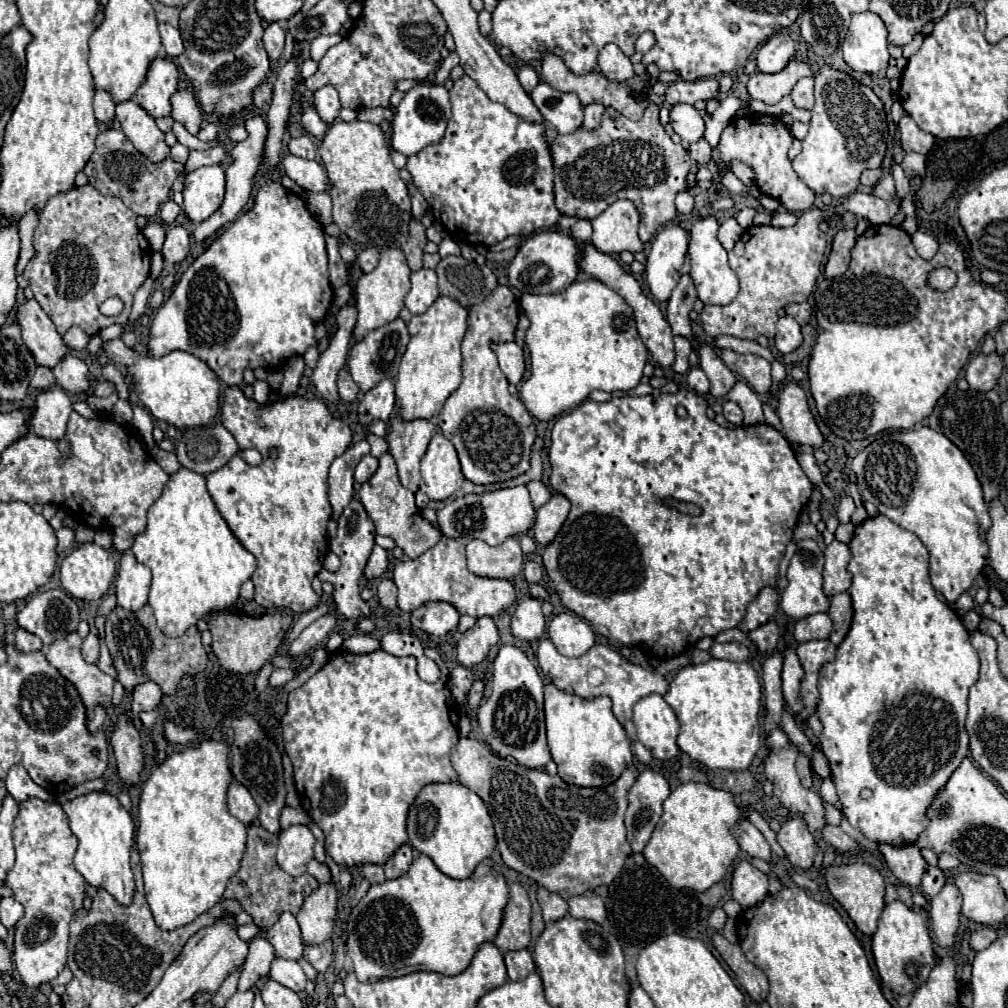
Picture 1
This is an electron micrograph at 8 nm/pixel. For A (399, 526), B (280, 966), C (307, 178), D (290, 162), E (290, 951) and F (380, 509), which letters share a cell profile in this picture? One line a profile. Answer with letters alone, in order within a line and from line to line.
A F
B
C D
E

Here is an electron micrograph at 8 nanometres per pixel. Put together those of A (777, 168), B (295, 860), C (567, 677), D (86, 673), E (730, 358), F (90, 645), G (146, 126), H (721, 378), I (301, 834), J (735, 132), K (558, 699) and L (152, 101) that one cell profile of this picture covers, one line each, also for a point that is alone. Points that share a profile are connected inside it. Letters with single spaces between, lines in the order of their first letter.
A J
B I
C
D
E
F
G
H
K
L

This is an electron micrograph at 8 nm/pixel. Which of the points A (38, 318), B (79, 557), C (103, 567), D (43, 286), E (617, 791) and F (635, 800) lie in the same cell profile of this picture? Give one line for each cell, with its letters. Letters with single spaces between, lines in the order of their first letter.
A
B C
D
E
F

